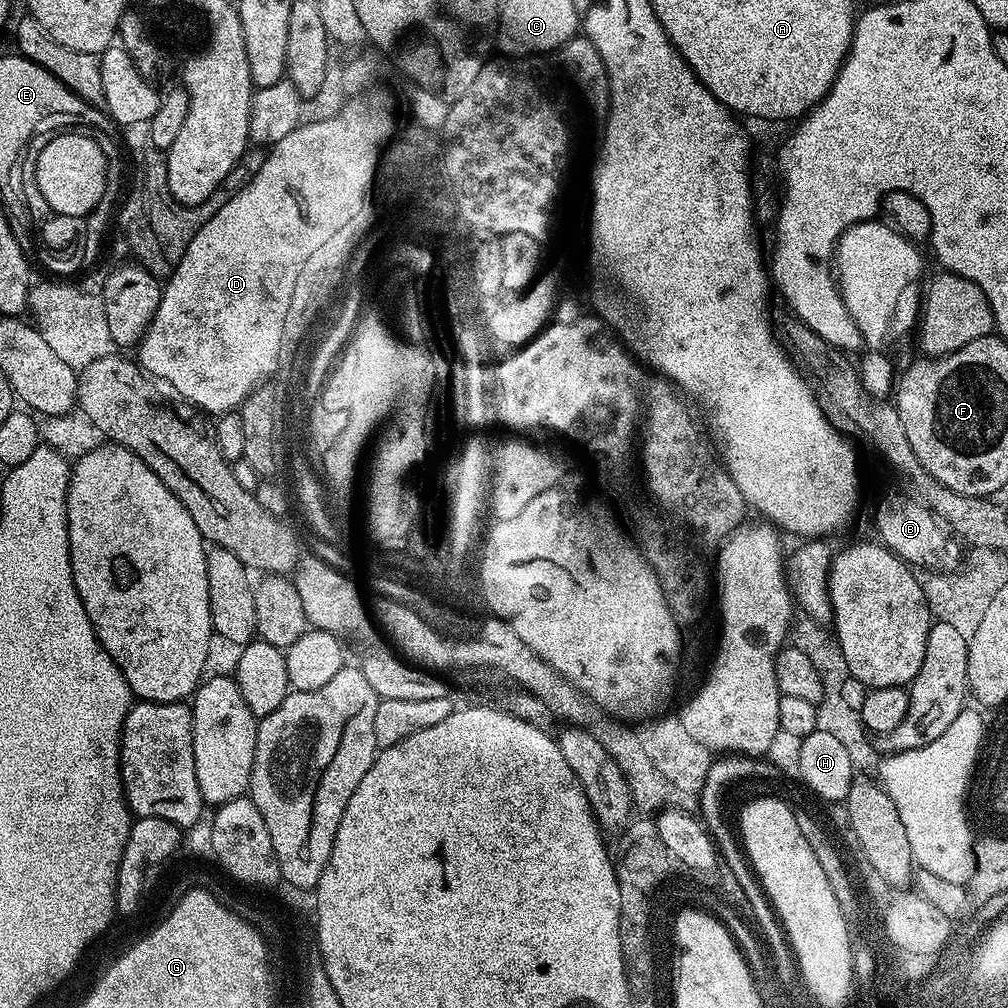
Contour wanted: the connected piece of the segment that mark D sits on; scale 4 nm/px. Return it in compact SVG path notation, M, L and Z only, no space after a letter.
M372 86L367 90L360 90L349 95L352 97L345 104L341 103L337 113L330 118L323 118L322 121L309 124L297 123L290 130L290 134L286 134L276 144L271 145L269 152L272 153L261 162L260 169L249 178L248 185L245 188L237 187L232 197L222 206L222 210L218 210L218 214L211 216L200 229L192 234L188 239L185 252L181 254L179 260L175 261L171 275L163 281L158 310L138 345L138 351L140 351L138 364L148 375L174 386L174 390L178 390L182 399L187 400L201 413L236 412L240 403L254 389L261 387L267 381L264 380L267 376L271 377L276 372L272 366L272 360L276 360L276 332L280 332L280 312L284 312L284 304L288 304L288 293L294 294L292 273L297 273L296 264L300 264L300 256L308 253L308 248L313 248L316 240L328 236L332 228L340 228L340 224L344 224L344 220L348 220L348 216L356 212L356 204L360 204L360 198L363 195L369 195L370 174L375 173L381 154L397 135L396 108L392 105L392 96L386 89L376 87Z

